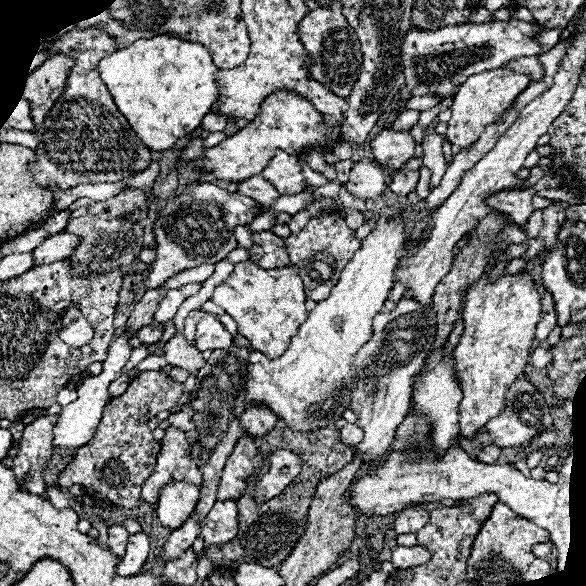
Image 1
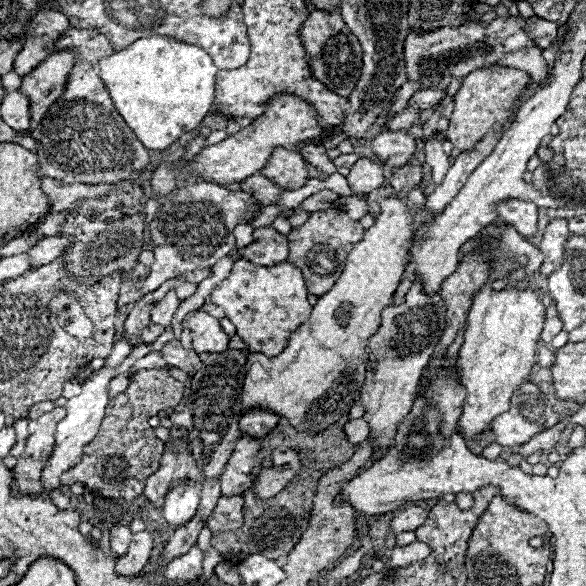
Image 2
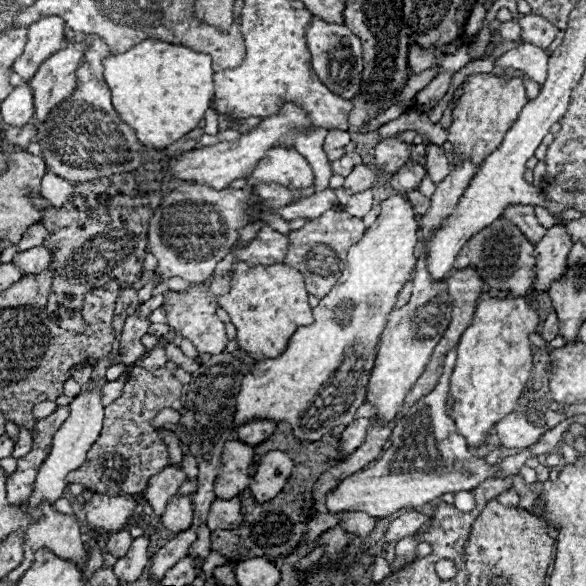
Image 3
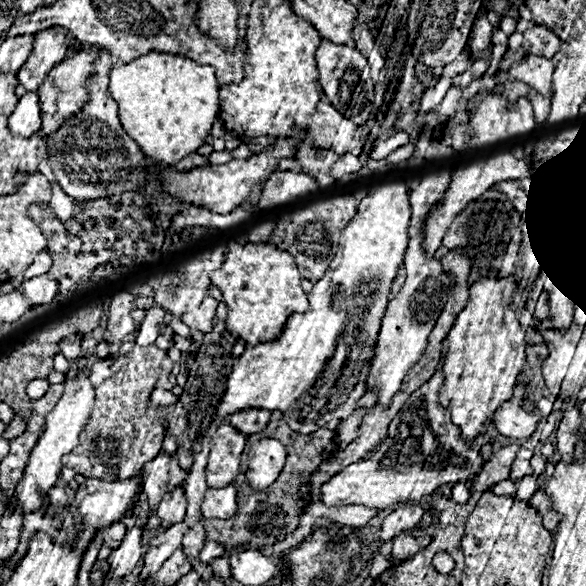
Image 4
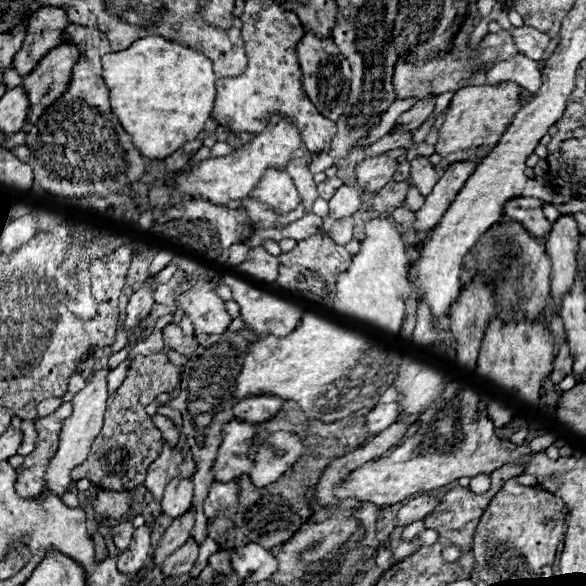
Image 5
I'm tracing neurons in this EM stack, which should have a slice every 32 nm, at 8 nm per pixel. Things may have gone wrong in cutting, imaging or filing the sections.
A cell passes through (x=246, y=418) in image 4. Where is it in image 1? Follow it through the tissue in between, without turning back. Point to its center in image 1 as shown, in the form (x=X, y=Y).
(x=256, y=421)

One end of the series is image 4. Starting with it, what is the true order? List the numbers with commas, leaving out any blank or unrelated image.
4, 3, 5, 2, 1

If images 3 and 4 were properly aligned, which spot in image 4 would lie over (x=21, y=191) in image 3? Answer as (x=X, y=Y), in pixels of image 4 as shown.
(x=29, y=211)

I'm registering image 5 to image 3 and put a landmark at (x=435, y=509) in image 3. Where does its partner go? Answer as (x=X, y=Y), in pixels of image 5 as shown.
(x=448, y=494)

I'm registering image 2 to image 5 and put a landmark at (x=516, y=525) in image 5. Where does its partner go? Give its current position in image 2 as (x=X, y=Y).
(x=505, y=546)

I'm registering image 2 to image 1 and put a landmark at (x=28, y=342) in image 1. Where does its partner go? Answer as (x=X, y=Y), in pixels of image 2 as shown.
(x=33, y=335)

